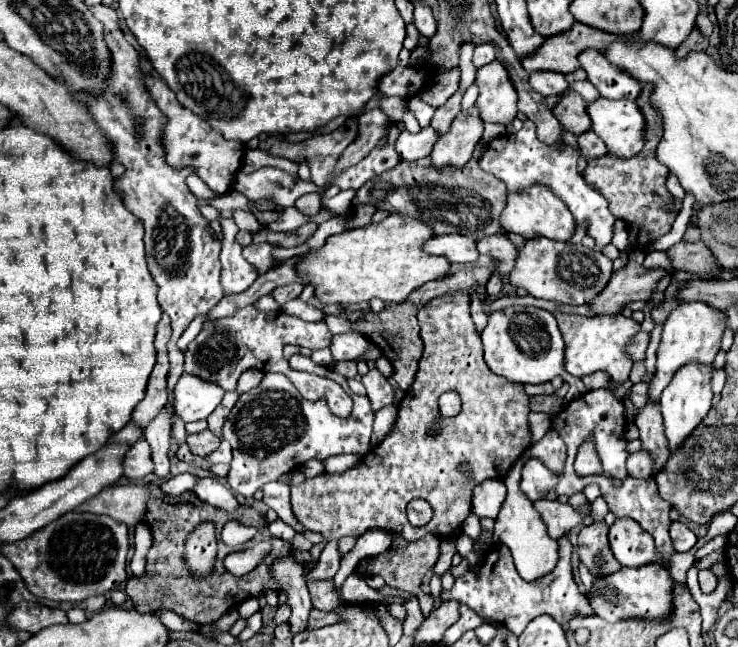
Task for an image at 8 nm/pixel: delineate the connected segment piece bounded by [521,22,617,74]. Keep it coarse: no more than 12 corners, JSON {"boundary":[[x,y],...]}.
{"boundary":[[575,22],[521,58],[527,72],[569,74],[581,50],[617,36]]}

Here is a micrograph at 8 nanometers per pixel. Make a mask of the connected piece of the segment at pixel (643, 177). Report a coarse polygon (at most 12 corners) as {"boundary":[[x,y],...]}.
{"boundary":[[649,106],[645,146],[631,158],[587,160],[583,178],[647,252],[677,214],[655,158],[663,126]]}

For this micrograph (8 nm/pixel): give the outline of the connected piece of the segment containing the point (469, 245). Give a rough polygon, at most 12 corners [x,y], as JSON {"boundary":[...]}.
{"boundary":[[441,234],[423,242],[423,252],[449,262],[475,262],[475,240]]}

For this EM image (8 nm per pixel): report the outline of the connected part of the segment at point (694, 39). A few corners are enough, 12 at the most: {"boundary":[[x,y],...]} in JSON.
{"boundary":[[699,26],[679,46],[681,54],[689,50],[707,50],[709,38],[701,34]]}

